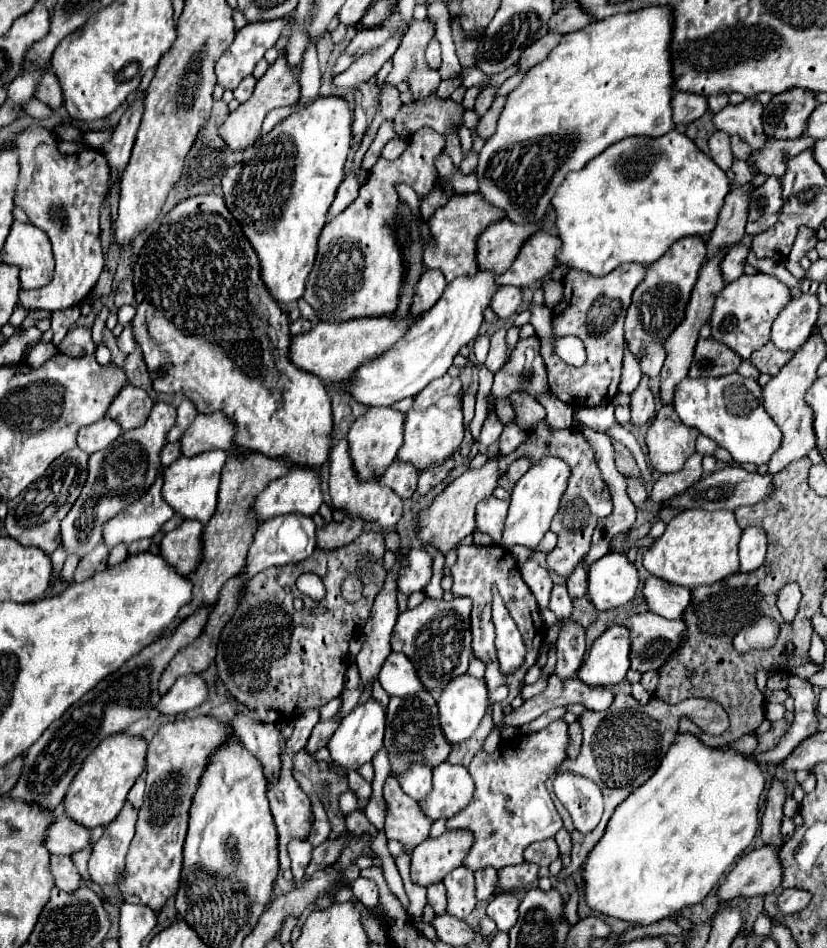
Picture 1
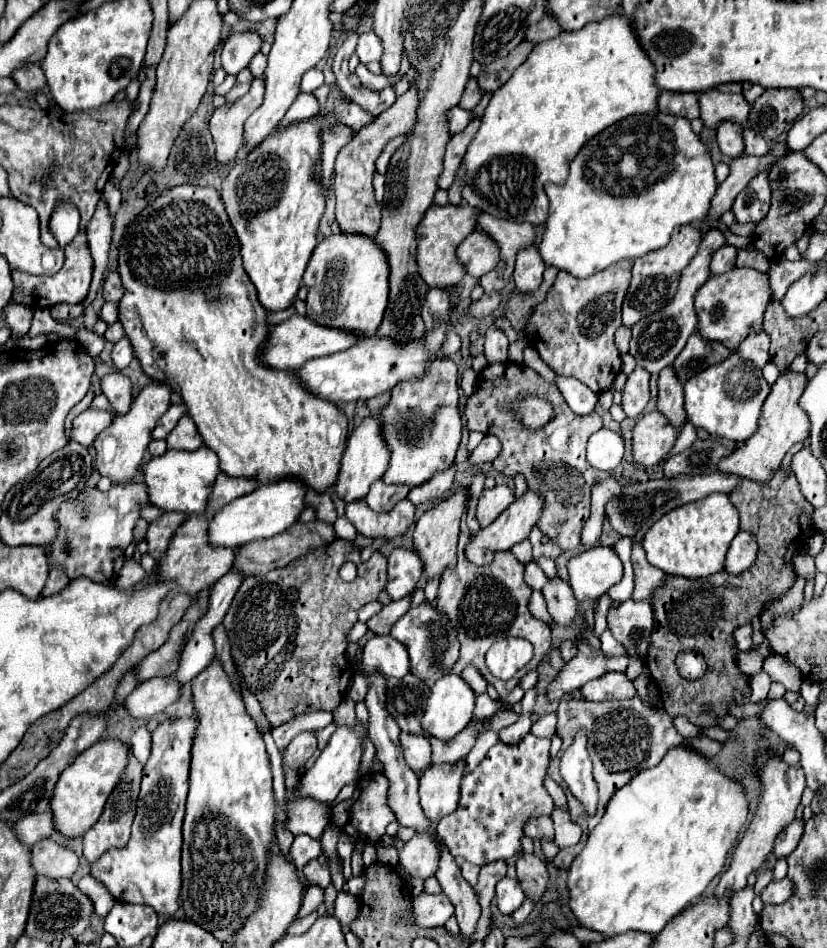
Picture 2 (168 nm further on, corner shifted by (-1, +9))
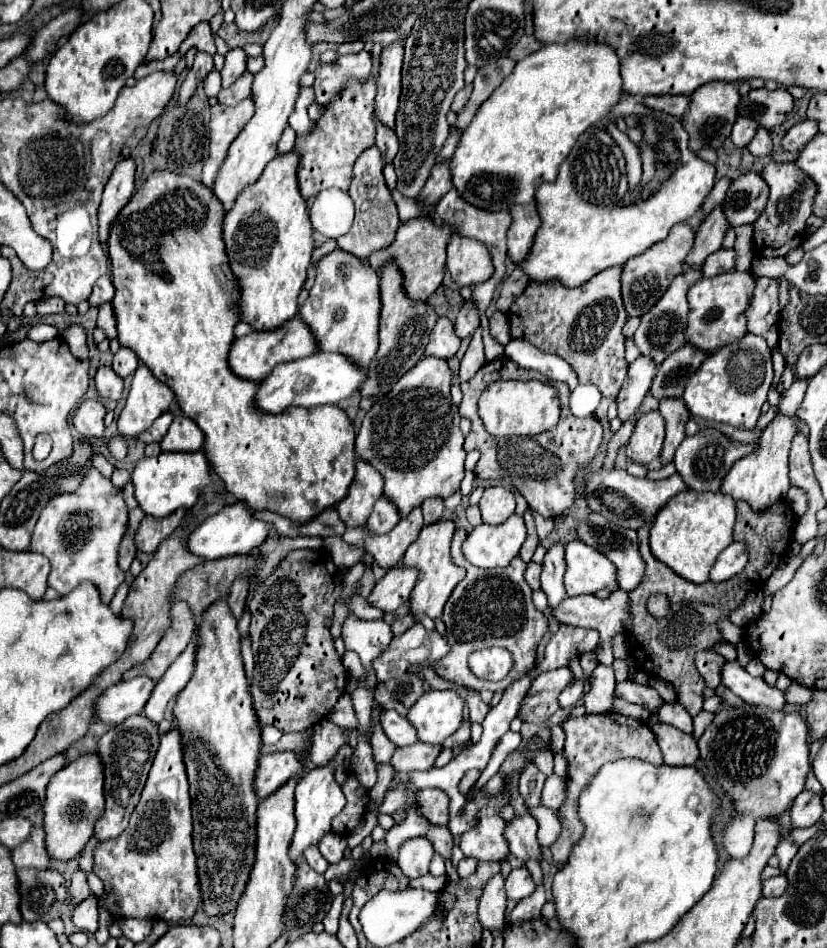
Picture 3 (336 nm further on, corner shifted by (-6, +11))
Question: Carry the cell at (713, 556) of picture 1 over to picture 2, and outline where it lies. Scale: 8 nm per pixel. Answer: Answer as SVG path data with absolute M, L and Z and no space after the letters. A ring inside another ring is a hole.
M708 494L704 500L684 504L668 516L662 516L644 536L642 544L648 560L670 576L704 578L724 570L724 556L728 544L740 532L738 512L728 500L728 494Z

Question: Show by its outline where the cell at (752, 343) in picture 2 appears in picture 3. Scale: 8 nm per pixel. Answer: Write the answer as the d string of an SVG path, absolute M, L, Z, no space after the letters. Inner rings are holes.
M757 278L755 294L745 312L747 330L751 334L763 336L767 340L769 350L773 350L779 342L779 278Z

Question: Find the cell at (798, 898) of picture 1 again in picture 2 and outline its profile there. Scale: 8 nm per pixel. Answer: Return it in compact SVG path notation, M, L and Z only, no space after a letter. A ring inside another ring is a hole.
M788 878L772 880L760 894L764 904L782 904L782 900L788 900L792 896L792 882Z

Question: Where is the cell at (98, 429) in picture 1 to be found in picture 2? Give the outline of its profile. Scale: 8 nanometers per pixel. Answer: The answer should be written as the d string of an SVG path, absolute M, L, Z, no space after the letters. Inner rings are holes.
M88 408L82 414L78 414L74 418L74 426L72 426L72 440L76 440L82 446L90 446L96 436L108 428L112 424L112 414L106 410L98 410L98 408Z

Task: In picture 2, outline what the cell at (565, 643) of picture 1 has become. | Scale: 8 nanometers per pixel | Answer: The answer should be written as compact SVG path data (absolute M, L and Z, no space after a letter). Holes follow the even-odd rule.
M548 578L548 582L542 588L548 612L552 614L554 622L558 624L572 624L576 612L578 612L578 604L576 600L572 600L572 590L570 584L562 578Z

